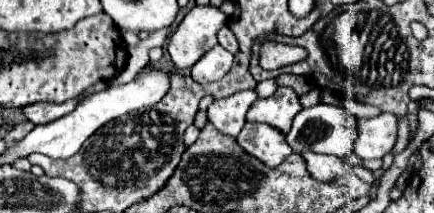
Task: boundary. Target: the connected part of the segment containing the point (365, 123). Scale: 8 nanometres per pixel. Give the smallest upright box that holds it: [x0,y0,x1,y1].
[354,114,396,158]

